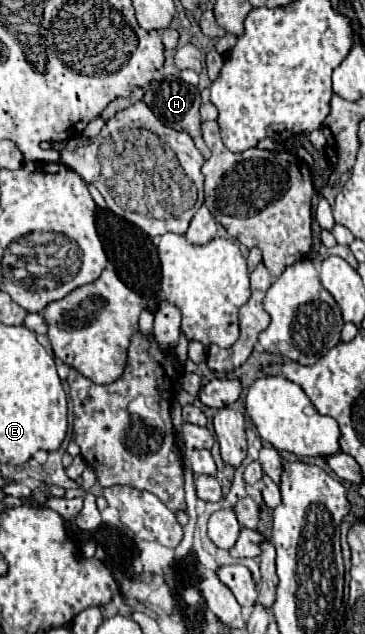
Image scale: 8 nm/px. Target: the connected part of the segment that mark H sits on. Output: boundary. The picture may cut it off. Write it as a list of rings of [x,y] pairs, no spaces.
[[[167,75],[163,81],[151,83],[151,87],[145,91],[143,101],[167,127],[189,133],[205,159],[211,155],[201,137],[201,97],[197,87],[187,85],[175,75]]]

